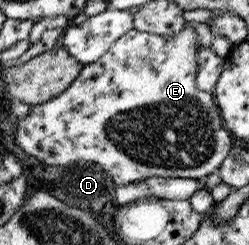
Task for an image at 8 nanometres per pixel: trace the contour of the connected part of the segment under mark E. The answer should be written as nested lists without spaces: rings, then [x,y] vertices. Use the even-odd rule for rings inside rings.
[[[187,23],[182,32],[171,36],[130,29],[104,56],[84,65],[75,83],[64,93],[34,106],[28,116],[19,117],[16,142],[46,164],[70,166],[80,161],[95,162],[110,174],[118,187],[150,177],[204,180],[204,176],[220,168],[231,152],[232,136],[224,128],[212,94],[196,86],[199,44],[195,25]]]

